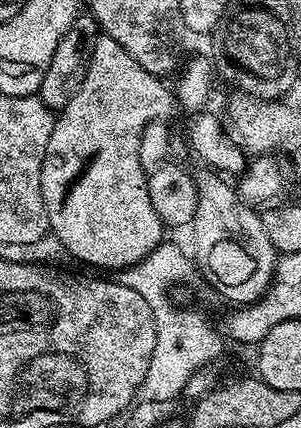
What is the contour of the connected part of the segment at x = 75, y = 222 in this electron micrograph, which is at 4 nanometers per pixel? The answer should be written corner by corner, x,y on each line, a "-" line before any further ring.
101,34
98,35
97,41
92,41
91,51
89,53
89,69
85,71
83,82
79,86
79,90
75,90
75,94
71,98
71,102
67,102
67,106
60,109
59,115
54,119
53,129
51,130
51,138
47,142
47,150
45,157
41,163
41,189
43,190
43,202
47,210
47,218
52,235
57,235
57,240
74,256
77,260
82,260
85,264
90,264
93,268
115,268
114,270
127,269
134,264
140,262
156,250
157,245
163,240
163,225
159,214
155,214
155,206
151,206
151,194
147,190
147,174
143,170
143,166
139,166
139,138
143,134
143,130
153,120
169,118
173,108
175,109
175,96
168,88
166,81
155,74
147,74
147,70
143,70
143,66
139,66
139,62
135,62
135,58
131,58
131,54
127,54
127,50
123,50
123,46
119,46
119,42
115,42
111,37

